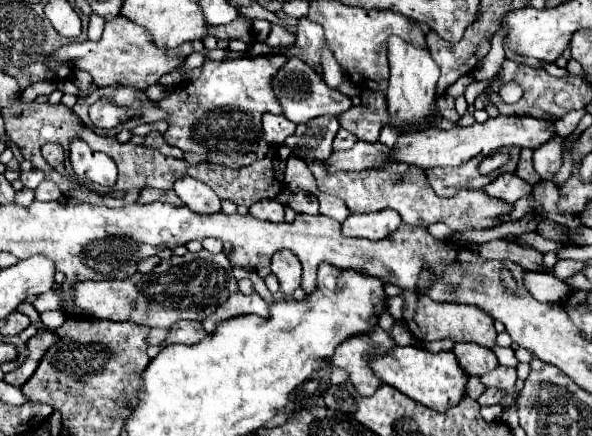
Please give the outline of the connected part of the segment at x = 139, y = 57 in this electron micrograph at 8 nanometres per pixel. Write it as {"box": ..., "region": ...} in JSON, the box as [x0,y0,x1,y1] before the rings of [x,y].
{"box":[47,16,205,90],"region":[[[117,16],[113,22],[105,22],[103,38],[99,42],[79,42],[63,46],[57,54],[47,58],[47,64],[51,70],[57,70],[57,66],[65,64],[67,60],[73,60],[75,70],[87,70],[93,76],[93,82],[97,86],[111,86],[111,84],[129,84],[137,90],[145,90],[151,84],[157,84],[157,80],[163,74],[173,72],[177,66],[183,64],[183,60],[193,52],[203,52],[205,46],[201,40],[185,42],[177,48],[159,48],[153,44],[147,30],[125,16]]]}

